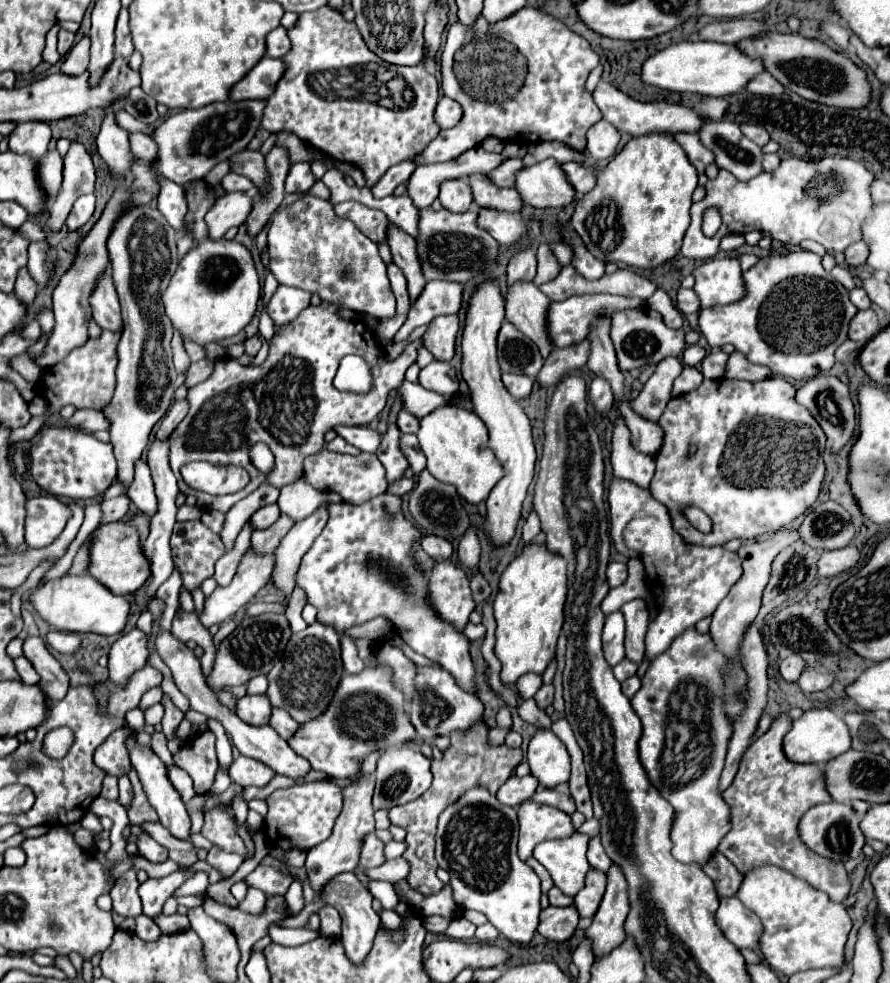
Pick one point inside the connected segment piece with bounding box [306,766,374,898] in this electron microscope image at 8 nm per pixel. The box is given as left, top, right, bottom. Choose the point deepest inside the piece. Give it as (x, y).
(339, 853)

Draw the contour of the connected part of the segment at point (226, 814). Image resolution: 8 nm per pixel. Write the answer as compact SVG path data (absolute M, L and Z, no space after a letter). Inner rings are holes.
M214 806L204 814L202 836L228 852L238 852L242 856L246 854L244 842L236 832L234 812L230 810L230 806Z

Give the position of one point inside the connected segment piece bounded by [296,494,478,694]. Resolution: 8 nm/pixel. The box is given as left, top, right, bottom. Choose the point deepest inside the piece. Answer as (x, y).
(358, 568)

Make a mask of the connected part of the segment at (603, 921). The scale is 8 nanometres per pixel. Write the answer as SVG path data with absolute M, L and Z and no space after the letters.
M612 864L606 876L608 876L606 894L600 902L592 926L586 930L586 936L592 940L594 956L602 956L612 948L620 946L620 942L626 936L624 922L630 912L628 882L622 874L622 868L618 868L618 864Z

